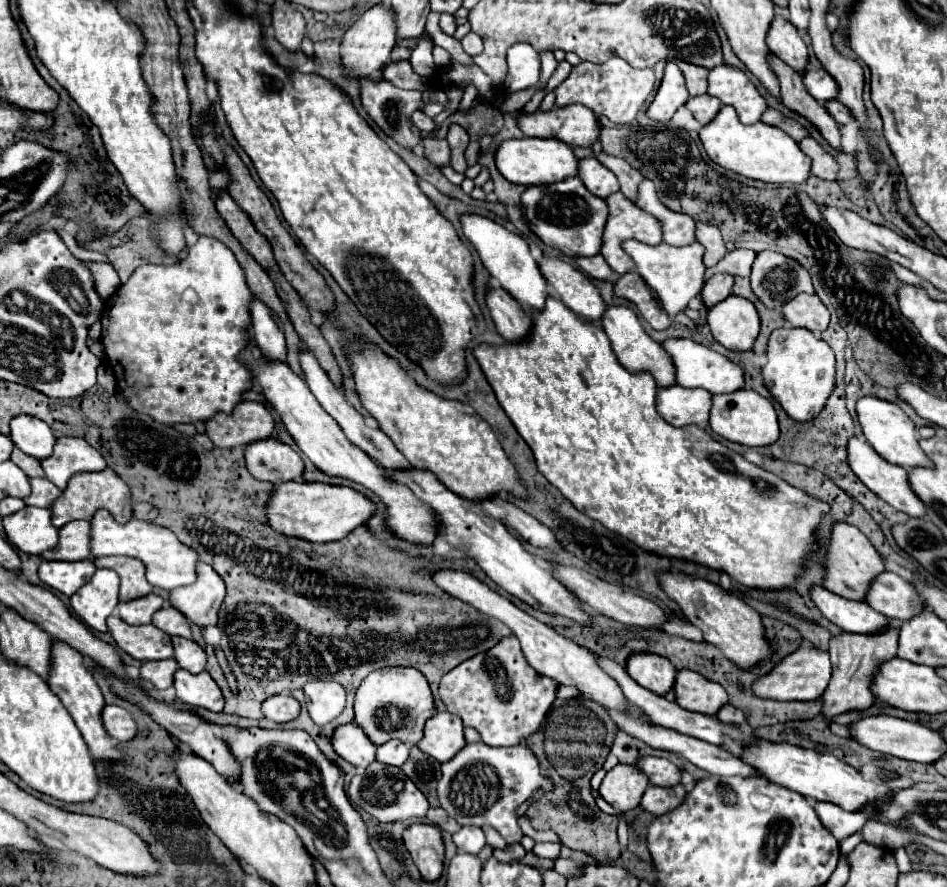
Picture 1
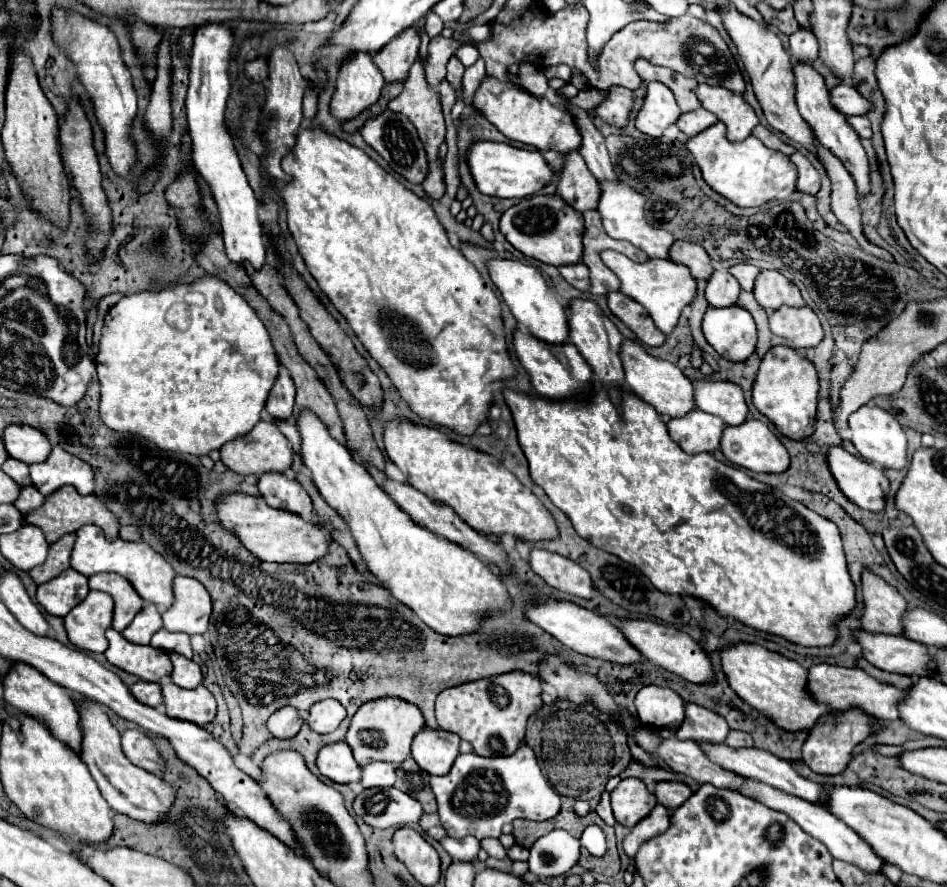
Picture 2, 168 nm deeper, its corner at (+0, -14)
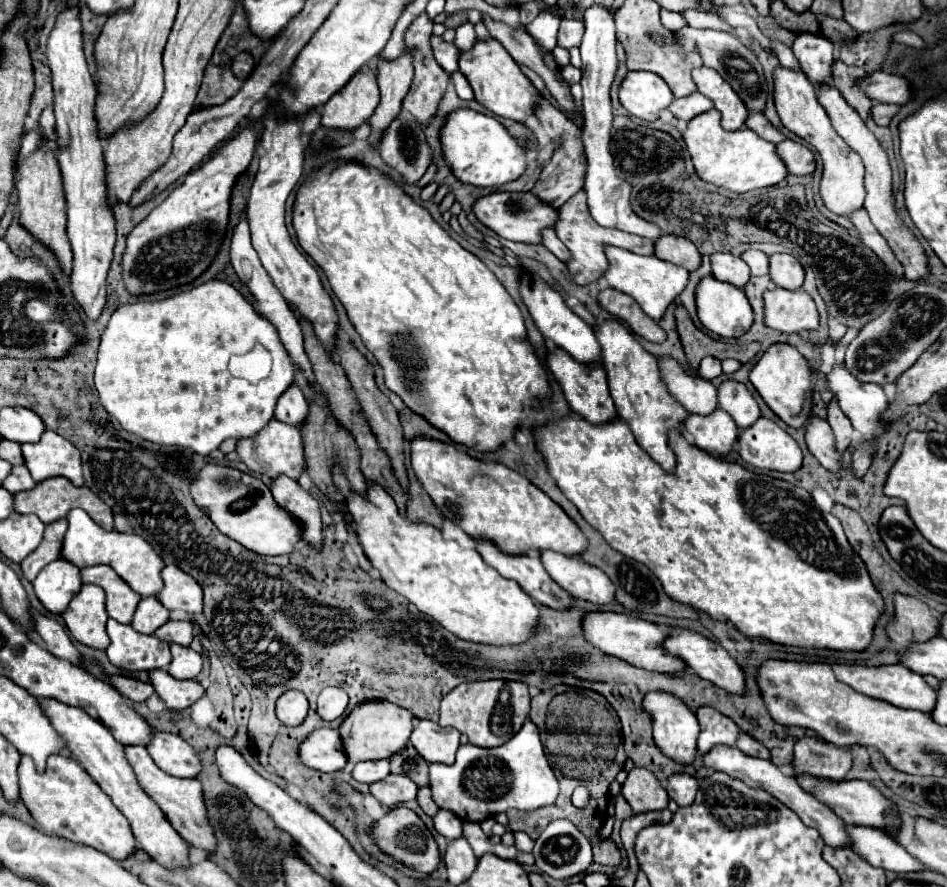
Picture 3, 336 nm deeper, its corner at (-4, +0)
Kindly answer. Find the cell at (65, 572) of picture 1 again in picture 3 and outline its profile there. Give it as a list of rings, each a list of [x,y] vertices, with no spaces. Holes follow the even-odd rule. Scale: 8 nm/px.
[[[62,558],[45,566],[43,572],[33,580],[37,598],[53,614],[61,614],[81,586],[80,569]]]

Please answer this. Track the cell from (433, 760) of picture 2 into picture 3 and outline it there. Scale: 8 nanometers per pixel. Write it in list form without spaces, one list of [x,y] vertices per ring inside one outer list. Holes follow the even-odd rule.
[[[419,720],[411,734],[411,744],[427,762],[453,764],[459,748],[459,730],[443,728],[433,720]]]

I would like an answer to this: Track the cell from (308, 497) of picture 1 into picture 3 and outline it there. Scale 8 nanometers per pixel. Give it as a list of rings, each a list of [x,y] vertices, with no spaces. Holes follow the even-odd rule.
[[[207,464],[197,480],[191,484],[191,496],[195,504],[215,522],[215,526],[237,540],[245,548],[263,554],[263,556],[279,556],[293,552],[293,546],[303,540],[301,524],[295,518],[277,506],[271,490],[255,476],[239,472],[227,466]]]

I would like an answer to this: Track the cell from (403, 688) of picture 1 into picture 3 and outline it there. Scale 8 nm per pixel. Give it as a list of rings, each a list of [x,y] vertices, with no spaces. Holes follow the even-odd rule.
[[[367,700],[355,706],[355,710],[343,720],[339,728],[349,762],[357,764],[363,760],[391,758],[397,750],[403,750],[405,744],[409,742],[409,736],[413,732],[413,720],[415,716],[407,708],[401,708],[387,700]]]

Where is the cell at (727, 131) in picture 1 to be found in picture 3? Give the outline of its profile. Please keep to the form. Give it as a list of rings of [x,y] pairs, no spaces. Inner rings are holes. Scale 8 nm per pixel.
[[[715,108],[705,114],[695,116],[695,120],[691,120],[687,130],[683,132],[683,138],[685,138],[687,150],[691,154],[697,174],[703,180],[713,182],[715,186],[727,188],[731,192],[741,194],[741,192],[751,192],[751,190],[759,190],[765,186],[775,186],[781,180],[785,180],[789,174],[773,142],[763,140],[751,128],[741,128],[735,132],[723,130],[721,114]]]

